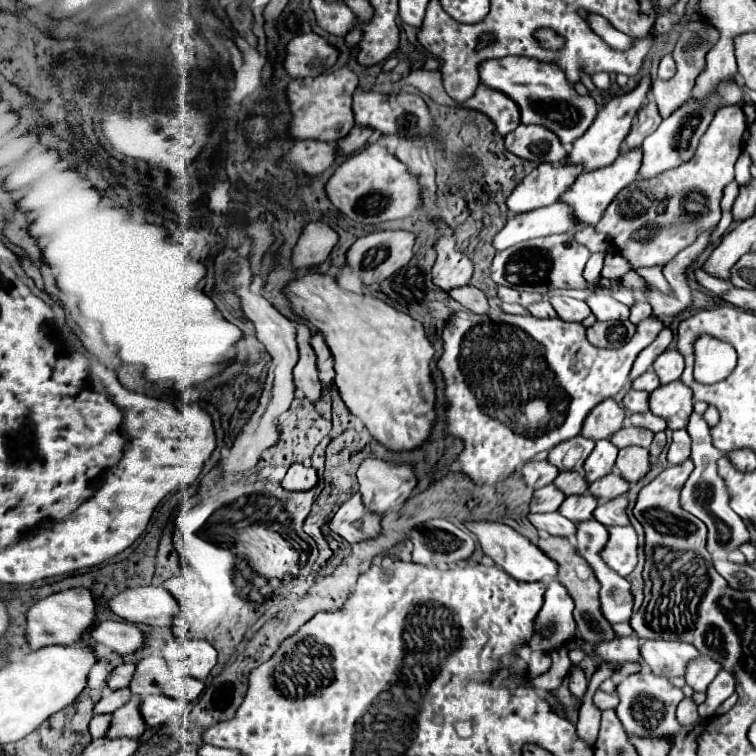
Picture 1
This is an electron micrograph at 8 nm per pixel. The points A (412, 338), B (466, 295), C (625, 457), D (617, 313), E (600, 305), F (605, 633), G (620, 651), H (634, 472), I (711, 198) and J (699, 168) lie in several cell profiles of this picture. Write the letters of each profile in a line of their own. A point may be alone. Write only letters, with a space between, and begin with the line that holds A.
A
B
C H
D E
F
G
I J

